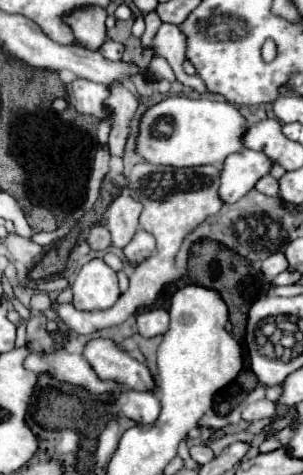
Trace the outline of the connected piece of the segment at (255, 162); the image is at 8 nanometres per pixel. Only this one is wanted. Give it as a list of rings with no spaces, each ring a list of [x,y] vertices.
[[[241,149],[225,159],[221,167],[221,185],[219,185],[219,199],[229,205],[241,199],[247,191],[253,189],[257,179],[269,173],[271,159],[267,159],[259,151]]]

